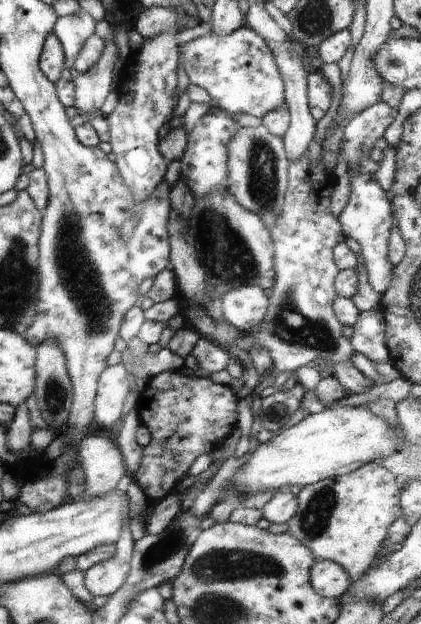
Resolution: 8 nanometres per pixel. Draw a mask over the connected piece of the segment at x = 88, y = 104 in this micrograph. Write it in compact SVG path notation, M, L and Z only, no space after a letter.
M107 40L104 44L105 52L97 60L97 64L73 81L75 87L73 107L79 112L78 114L92 116L93 112L101 108L109 92L116 87L113 66L120 52L114 40Z

